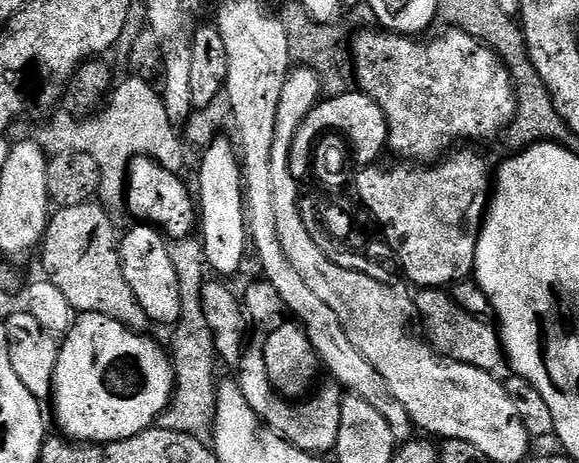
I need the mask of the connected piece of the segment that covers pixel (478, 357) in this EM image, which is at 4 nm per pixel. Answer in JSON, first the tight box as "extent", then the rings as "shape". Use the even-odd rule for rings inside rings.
{"extent":[419,289,506,374],"shape":[[[421,289],[419,293],[419,321],[425,324],[427,340],[442,357],[463,363],[467,367],[479,367],[479,371],[487,371],[496,374],[497,368],[502,364],[506,364],[505,346],[501,344],[501,335],[496,324],[490,323],[484,317],[476,317],[467,311],[463,311],[463,307],[459,307],[459,303],[455,303],[453,297],[446,292],[445,289]]]}

